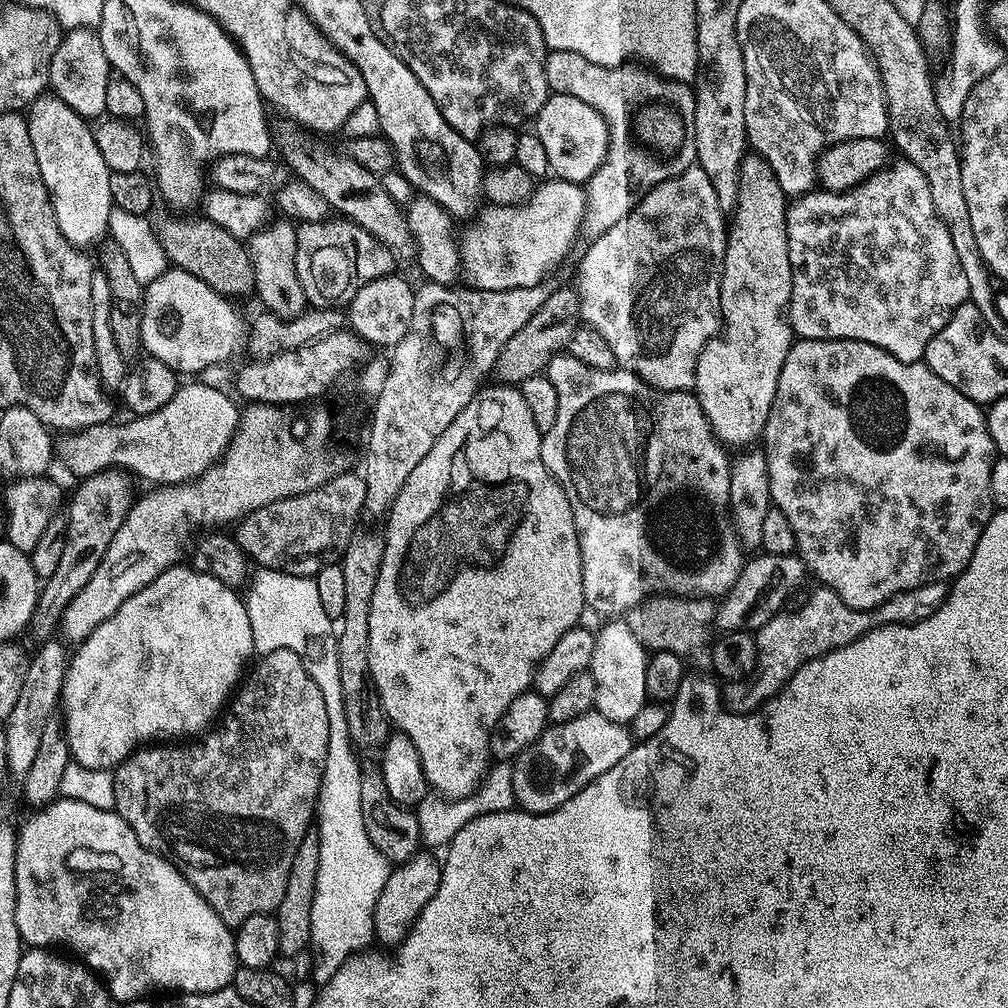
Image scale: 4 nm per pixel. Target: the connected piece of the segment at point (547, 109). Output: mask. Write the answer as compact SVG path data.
M561 92L549 95L542 110L535 113L534 131L542 138L542 146L546 150L546 158L550 158L550 172L553 177L568 180L571 184L583 185L598 170L608 153L608 127L594 110L594 106L586 106L582 98L567 96Z

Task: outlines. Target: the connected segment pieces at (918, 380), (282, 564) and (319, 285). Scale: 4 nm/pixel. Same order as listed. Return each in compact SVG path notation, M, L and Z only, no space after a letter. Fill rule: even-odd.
M800 338L793 343L792 348L786 354L786 362L782 362L782 374L778 374L778 386L774 394L774 402L764 427L762 451L766 458L766 466L768 467L768 481L770 482L772 503L775 508L782 510L787 521L790 522L790 529L793 531L794 538L796 539L795 551L798 553L800 561L804 563L805 569L811 575L813 572L820 579L819 583L823 587L829 588L834 594L838 594L838 598L842 598L842 602L851 608L874 610L879 604L886 602L891 596L899 592L909 592L918 586L926 586L939 580L945 582L955 580L970 562L970 558L974 554L974 546L978 546L978 538L982 538L982 530L986 530L986 526L990 522L994 511L992 495L990 494L990 470L992 469L993 460L997 459L998 453L994 442L990 438L985 409L981 405L974 403L970 398L966 398L966 394L954 390L954 386L950 386L950 382L942 382L942 378L938 378L938 374L934 374L934 370L930 370L927 364L923 362L907 364L891 356L885 348L879 348L870 342L858 342L857 340L805 340Z
M337 471L332 479L320 487L304 492L301 496L291 496L270 502L270 506L259 508L239 521L234 528L234 539L249 561L257 560L261 569L270 572L285 572L295 576L315 577L326 566L337 563L343 556L350 538L358 531L360 516L366 502L366 482L359 471Z
M325 218L309 224L300 224L296 230L298 238L298 282L302 282L302 290L306 294L309 305L313 308L338 308L343 309L366 286L366 282L374 282L383 276L393 275L397 257L393 256L390 249L381 240L376 240L371 233L362 226L347 218Z

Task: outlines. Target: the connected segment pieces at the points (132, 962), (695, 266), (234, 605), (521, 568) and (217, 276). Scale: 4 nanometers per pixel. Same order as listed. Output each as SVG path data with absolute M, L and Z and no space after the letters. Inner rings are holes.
M57 798L52 801L46 808L41 808L25 822L24 828L19 829L18 839L16 841L16 925L20 931L21 941L25 945L34 948L48 948L49 946L56 946L52 944L65 944L69 948L69 953L75 954L87 967L91 968L93 972L99 974L106 981L106 987L112 996L121 1002L127 1002L130 1000L138 1000L147 997L149 994L156 994L159 988L169 988L169 993L172 994L195 994L197 992L217 992L223 988L229 987L233 983L233 977L236 975L236 969L238 967L236 962L236 938L233 929L229 928L227 924L222 922L222 918L218 918L218 914L214 909L209 906L202 898L202 894L198 894L198 890L194 890L194 886L185 878L183 872L172 863L171 859L160 856L157 852L150 852L146 846L142 846L142 842L138 842L138 838L134 834L134 830L130 830L130 826L115 810L107 812L106 810L98 810L94 806L86 806L86 802L78 802L77 800L66 800L63 798Z
M698 166L686 169L682 174L651 188L638 201L636 209L630 214L626 214L626 218L622 218L622 222L610 226L610 230L606 230L606 234L602 234L585 247L588 249L585 250L584 257L581 258L580 265L576 268L576 281L574 281L576 296L580 300L579 319L587 327L598 330L598 334L602 334L602 338L606 338L606 342L610 342L610 350L614 350L614 358L619 367L626 372L632 372L637 378L649 384L651 388L659 388L661 392L687 392L695 389L698 358L702 354L706 342L713 339L722 328L720 279L722 278L727 241L726 214L718 206L718 197L714 194L714 186L710 186L710 178L706 178L706 174Z
M177 566L158 574L158 578L154 578L154 582L142 586L142 590L138 590L130 598L126 598L126 602L122 602L122 606L118 606L118 610L114 610L114 614L110 614L110 618L106 618L106 622L102 622L102 626L95 628L85 640L79 641L77 648L80 649L76 653L74 651L71 653L60 690L59 707L62 712L64 708L64 716L62 715L64 736L68 740L68 748L72 751L72 760L75 763L87 768L112 770L149 742L176 742L181 738L192 738L203 733L221 715L226 701L233 695L237 685L241 683L254 656L254 634L250 630L250 614L245 597L237 589L218 582L218 578L214 578L210 574L197 572L191 566Z
M493 385L481 387L434 446L430 446L430 454L426 454L426 458L414 466L402 490L398 490L398 498L394 498L392 507L386 513L388 532L383 533L382 566L378 570L378 582L374 586L370 606L368 675L371 687L375 695L380 697L389 725L414 742L429 785L448 798L466 796L475 789L490 764L490 737L496 723L514 698L531 689L536 665L552 649L554 642L558 642L566 630L577 627L581 623L580 615L586 612L580 547L574 526L574 510L570 510L570 498L566 498L566 490L562 490L550 470L546 470L546 462L542 462L540 450L543 435L534 425L520 390L513 385Z
M207 218L200 220L168 220L159 225L158 235L162 242L162 250L166 250L168 263L172 268L183 268L220 296L251 297L256 290L254 282L254 266L252 256L248 253L245 241L234 238L222 226Z

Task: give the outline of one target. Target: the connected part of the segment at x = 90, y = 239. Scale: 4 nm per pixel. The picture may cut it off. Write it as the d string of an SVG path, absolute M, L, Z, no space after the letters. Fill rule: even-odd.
M54 94L40 96L27 105L26 119L30 130L30 142L34 142L34 154L38 154L38 170L42 170L42 182L54 206L54 218L58 218L58 230L62 230L68 241L81 250L87 249L87 244L95 245L107 233L108 219L114 207L110 198L112 171L108 169L106 161L98 151L95 131L85 117L70 110L70 106L66 106L66 102L62 102Z

